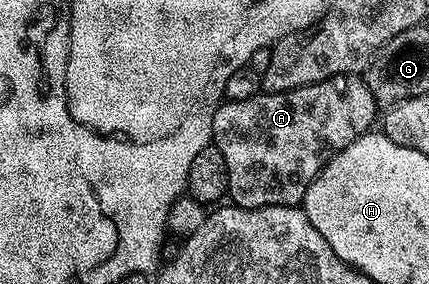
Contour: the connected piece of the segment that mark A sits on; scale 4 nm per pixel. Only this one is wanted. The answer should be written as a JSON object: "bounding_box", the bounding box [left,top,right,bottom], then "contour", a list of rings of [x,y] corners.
{"bounding_box":[212,76,380,210],"contour":[[[358,76],[329,78],[311,86],[301,86],[283,94],[265,92],[252,96],[252,100],[223,101],[212,120],[212,144],[220,148],[224,164],[228,164],[228,198],[240,208],[255,210],[265,206],[301,207],[304,196],[318,171],[332,155],[338,154],[352,140],[371,133],[379,117],[380,107],[365,81]]]}

